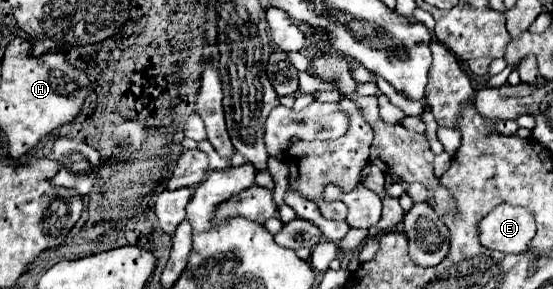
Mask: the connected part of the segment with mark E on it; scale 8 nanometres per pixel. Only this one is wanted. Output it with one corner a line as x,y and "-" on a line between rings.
503,203
485,215
477,231
481,245
487,249
522,253
529,250
535,235
535,219
529,209

